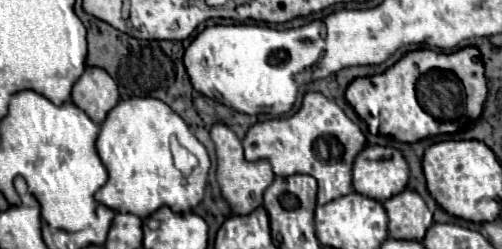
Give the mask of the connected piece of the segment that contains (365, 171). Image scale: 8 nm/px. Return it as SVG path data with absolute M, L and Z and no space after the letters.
M366 146L354 162L354 190L378 202L402 192L406 182L408 164L396 148Z

